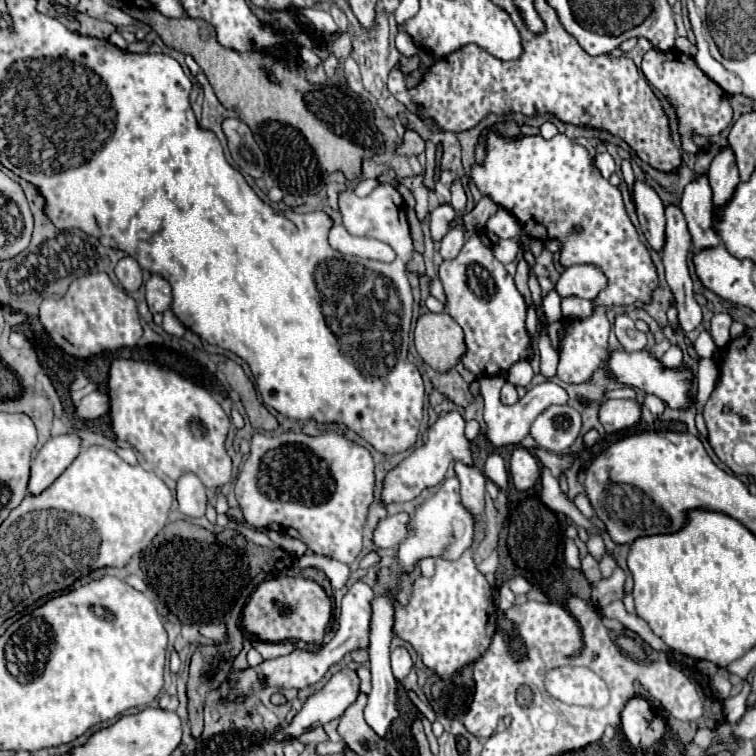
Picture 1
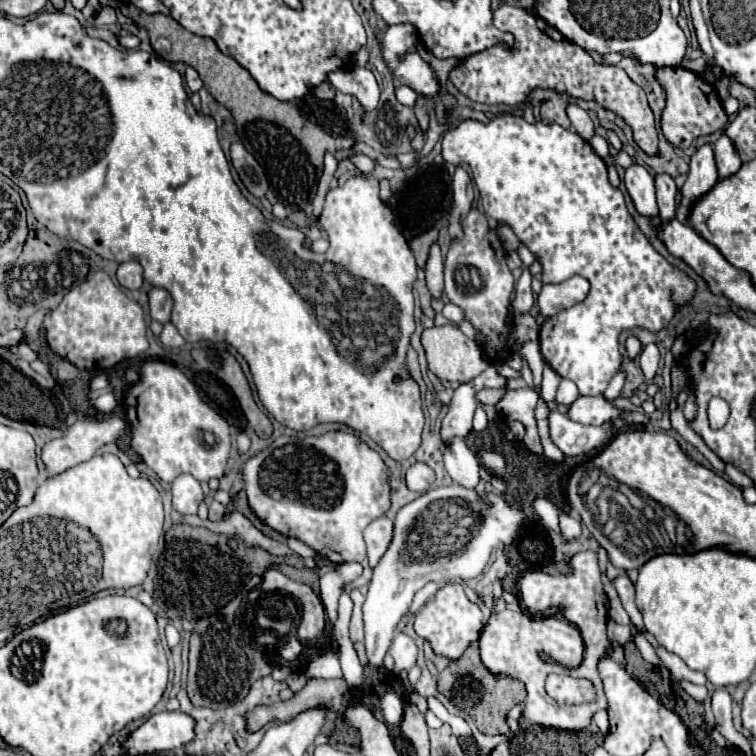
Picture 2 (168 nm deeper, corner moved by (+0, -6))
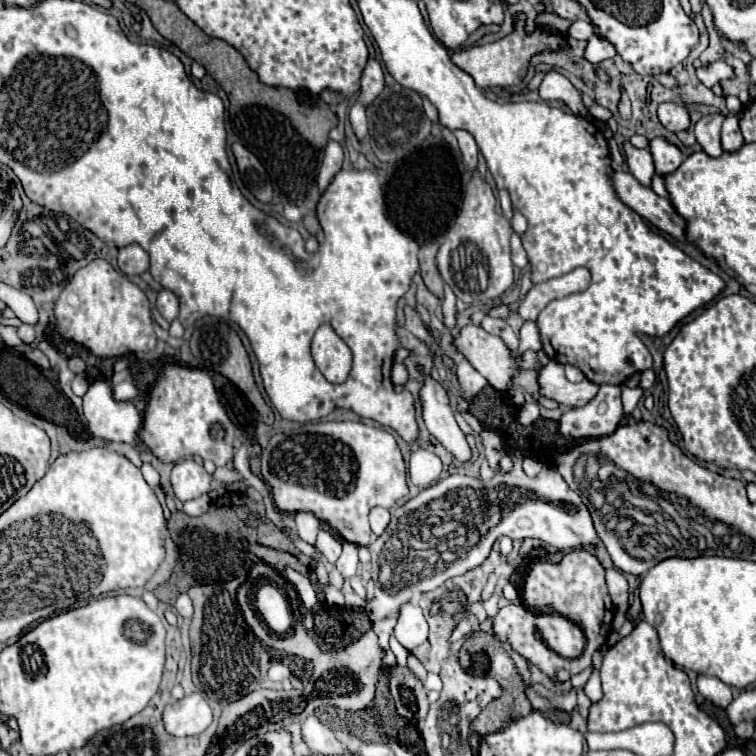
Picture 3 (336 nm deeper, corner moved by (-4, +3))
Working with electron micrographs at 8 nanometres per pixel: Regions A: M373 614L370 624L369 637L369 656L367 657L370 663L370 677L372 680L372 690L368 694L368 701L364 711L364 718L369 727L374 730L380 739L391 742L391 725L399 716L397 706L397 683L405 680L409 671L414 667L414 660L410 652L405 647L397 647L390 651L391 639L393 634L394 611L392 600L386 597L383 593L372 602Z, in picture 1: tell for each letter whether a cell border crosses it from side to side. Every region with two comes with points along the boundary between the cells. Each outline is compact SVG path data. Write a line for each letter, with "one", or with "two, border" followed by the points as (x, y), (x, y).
A: two, border (391, 651), (389, 654), (390, 670), (398, 681)

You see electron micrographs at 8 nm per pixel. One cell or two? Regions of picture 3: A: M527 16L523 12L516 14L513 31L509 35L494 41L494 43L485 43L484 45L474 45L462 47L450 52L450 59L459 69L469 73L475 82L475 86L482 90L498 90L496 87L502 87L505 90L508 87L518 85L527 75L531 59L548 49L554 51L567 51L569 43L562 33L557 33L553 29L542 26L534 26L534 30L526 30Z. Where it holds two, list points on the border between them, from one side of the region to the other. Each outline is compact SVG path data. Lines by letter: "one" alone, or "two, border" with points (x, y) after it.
A: one

